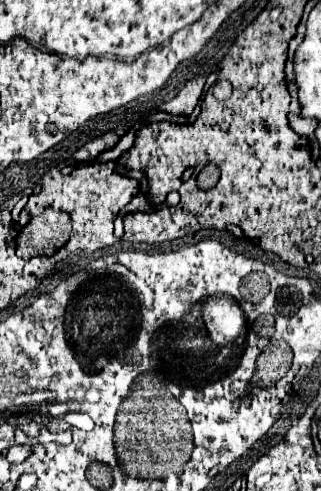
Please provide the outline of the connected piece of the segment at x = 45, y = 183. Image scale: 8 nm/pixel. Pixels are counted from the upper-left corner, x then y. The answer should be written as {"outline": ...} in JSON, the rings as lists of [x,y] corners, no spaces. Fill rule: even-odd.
{"outline":[[[82,163],[70,175],[66,175],[67,188],[54,188],[55,183],[49,176],[44,176],[40,180],[48,207],[66,211],[70,215],[70,219],[80,219],[80,223],[72,223],[72,233],[68,239],[68,243],[72,247],[78,245],[78,255],[82,253],[82,247],[86,247],[86,245],[88,247],[102,247],[102,245],[110,247],[112,245],[112,235],[114,235],[112,223],[118,217],[116,213],[120,213],[122,207],[126,207],[131,201],[130,177],[120,175],[115,171],[118,163],[106,163],[106,165],[104,165],[104,171],[98,171],[98,167]],[[114,183],[116,183],[116,191],[108,191],[108,189],[114,189]]]}

